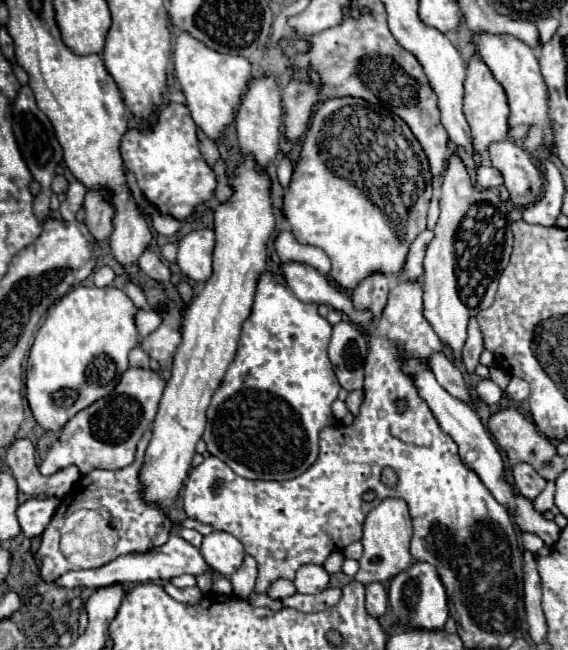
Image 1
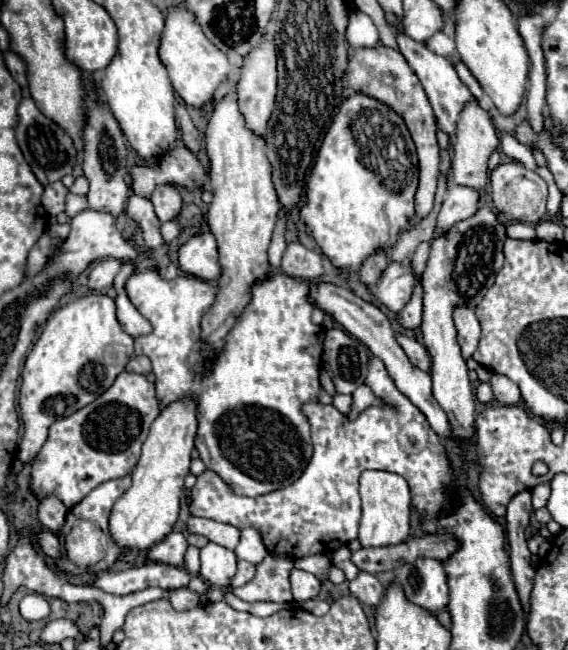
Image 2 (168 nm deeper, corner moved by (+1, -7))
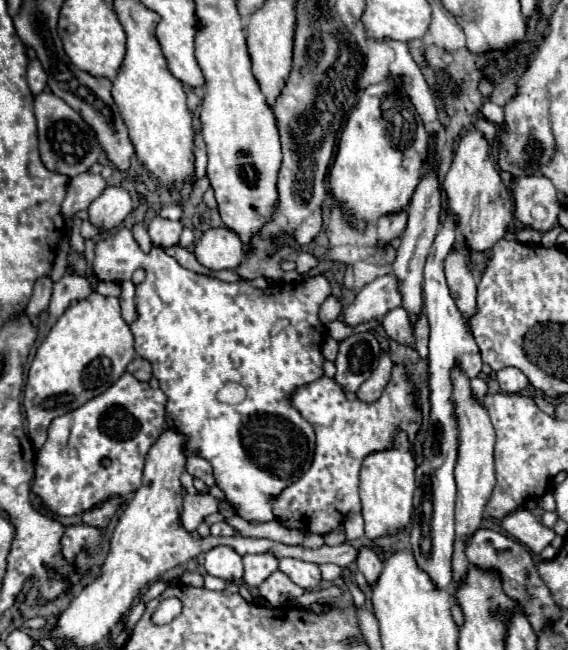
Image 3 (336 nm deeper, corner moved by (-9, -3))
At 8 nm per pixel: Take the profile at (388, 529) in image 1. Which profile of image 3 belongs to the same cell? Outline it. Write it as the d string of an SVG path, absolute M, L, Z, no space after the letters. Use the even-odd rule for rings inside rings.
M398 432L392 450L374 452L364 458L362 472L360 472L360 498L362 498L364 530L368 540L396 536L398 532L404 532L408 528L412 518L414 470L416 470L416 462L404 432Z

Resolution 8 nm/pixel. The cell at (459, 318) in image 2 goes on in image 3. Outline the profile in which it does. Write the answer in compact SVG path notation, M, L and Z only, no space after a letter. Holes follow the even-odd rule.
M450 252L446 258L446 280L450 286L450 294L460 308L462 316L468 320L476 314L476 280L466 266L464 252Z

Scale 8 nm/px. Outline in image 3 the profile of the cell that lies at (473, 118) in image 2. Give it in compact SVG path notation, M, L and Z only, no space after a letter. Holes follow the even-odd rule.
M470 128L460 138L454 162L444 178L444 192L448 196L448 210L458 216L458 230L472 250L490 250L494 242L504 238L512 220L512 194L502 184L498 168L490 160L490 144L480 130Z

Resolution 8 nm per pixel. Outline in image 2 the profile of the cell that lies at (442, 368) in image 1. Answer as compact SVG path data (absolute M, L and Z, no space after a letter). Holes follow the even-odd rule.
M394 332L394 336L396 336L398 344L402 346L402 350L406 352L408 360L410 360L414 366L418 366L420 370L430 372L430 356L428 356L426 348L424 348L418 340L414 340L414 338L410 338L410 336L402 334L402 332Z

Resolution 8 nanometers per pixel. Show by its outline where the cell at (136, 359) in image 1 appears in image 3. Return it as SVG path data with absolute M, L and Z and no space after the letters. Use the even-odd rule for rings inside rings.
M136 356L128 368L126 368L130 374L134 374L138 380L150 380L152 378L152 364L146 360L146 358L140 358Z

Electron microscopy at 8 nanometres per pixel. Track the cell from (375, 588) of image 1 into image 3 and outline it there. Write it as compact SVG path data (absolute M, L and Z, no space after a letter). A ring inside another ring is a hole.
M360 548L360 556L356 560L356 566L358 570L366 576L366 582L370 586L376 584L376 580L380 578L380 572L382 572L382 560L378 558L378 554L374 554L370 548Z

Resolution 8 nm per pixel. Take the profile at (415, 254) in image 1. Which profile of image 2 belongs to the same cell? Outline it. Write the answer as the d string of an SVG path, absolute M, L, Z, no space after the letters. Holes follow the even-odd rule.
M390 262L376 282L372 296L376 302L390 312L400 312L404 304L410 300L414 288L414 276L410 266L402 266L400 262Z

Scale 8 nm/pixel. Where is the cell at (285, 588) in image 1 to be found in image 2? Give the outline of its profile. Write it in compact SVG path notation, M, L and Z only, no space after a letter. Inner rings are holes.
M268 554L258 566L256 576L242 588L232 588L232 592L246 602L292 602L290 592L290 570L294 560L288 554Z

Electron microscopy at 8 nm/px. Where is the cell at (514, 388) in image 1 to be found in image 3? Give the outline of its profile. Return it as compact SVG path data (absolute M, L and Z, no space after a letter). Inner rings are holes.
M502 368L498 372L498 384L508 394L518 394L528 386L528 378L518 368Z

